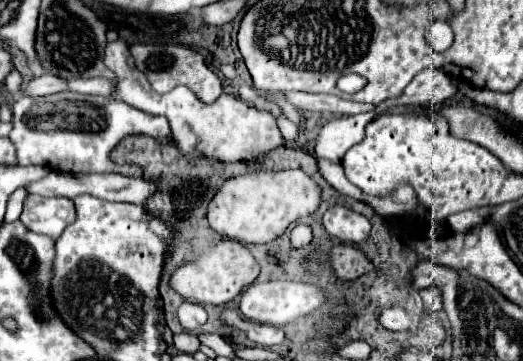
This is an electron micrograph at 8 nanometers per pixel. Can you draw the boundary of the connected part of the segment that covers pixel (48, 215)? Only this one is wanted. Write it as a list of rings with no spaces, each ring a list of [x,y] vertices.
[[[30,194],[24,200],[24,210],[20,222],[36,234],[46,234],[58,238],[68,224],[76,218],[74,202],[70,198],[46,198]]]

